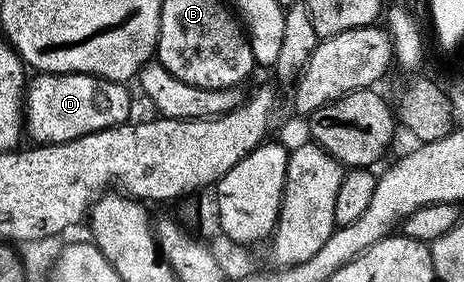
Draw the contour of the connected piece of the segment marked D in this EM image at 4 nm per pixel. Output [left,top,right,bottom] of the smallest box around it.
[25,71,131,144]

